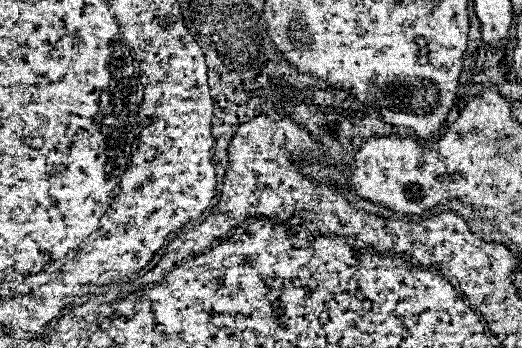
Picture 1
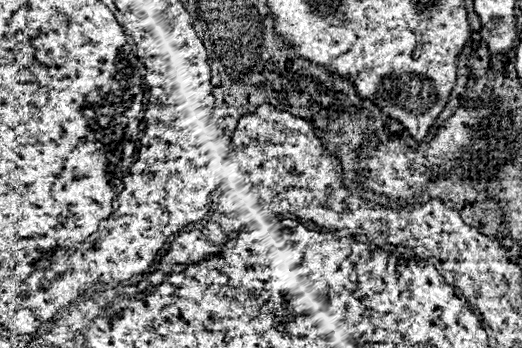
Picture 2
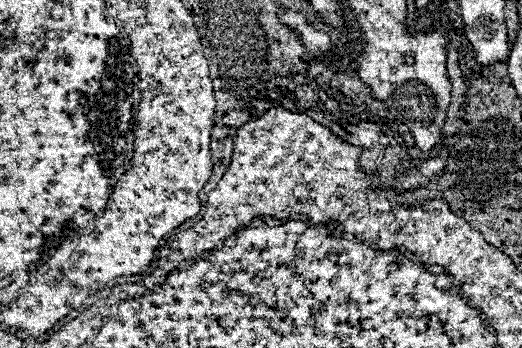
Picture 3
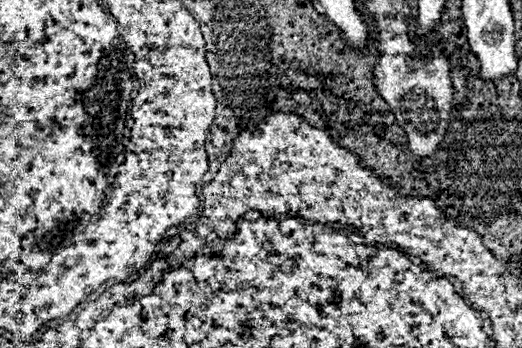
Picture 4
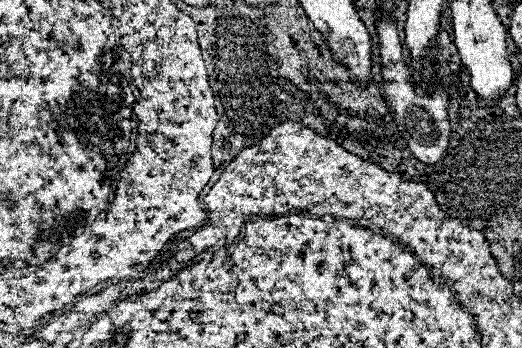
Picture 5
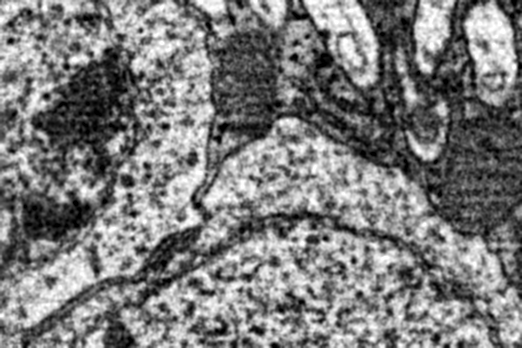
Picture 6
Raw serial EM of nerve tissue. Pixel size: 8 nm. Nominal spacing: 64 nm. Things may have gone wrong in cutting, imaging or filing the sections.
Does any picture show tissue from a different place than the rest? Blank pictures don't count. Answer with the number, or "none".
none

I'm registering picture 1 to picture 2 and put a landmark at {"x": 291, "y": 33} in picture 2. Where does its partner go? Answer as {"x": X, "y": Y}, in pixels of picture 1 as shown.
{"x": 297, "y": 41}

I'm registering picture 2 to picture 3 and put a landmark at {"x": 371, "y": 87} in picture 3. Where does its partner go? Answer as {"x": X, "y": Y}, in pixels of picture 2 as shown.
{"x": 365, "y": 80}

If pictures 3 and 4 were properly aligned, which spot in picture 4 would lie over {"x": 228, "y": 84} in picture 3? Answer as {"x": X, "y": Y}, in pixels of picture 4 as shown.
{"x": 226, "y": 85}

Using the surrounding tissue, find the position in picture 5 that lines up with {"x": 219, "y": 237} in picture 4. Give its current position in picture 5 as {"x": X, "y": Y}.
{"x": 226, "y": 238}

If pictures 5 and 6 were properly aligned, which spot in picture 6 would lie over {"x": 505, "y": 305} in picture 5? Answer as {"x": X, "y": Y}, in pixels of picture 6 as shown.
{"x": 516, "y": 299}

